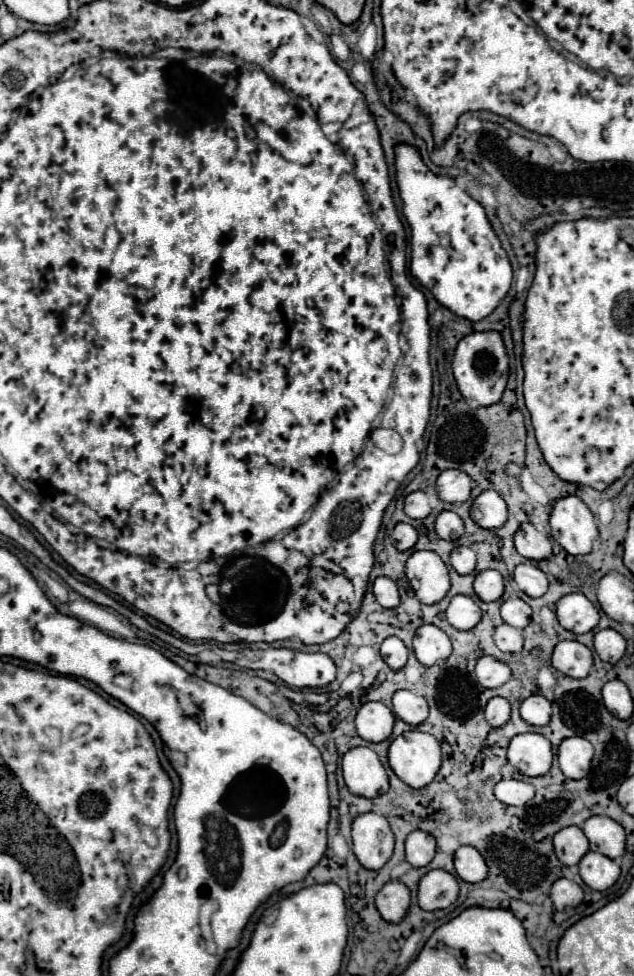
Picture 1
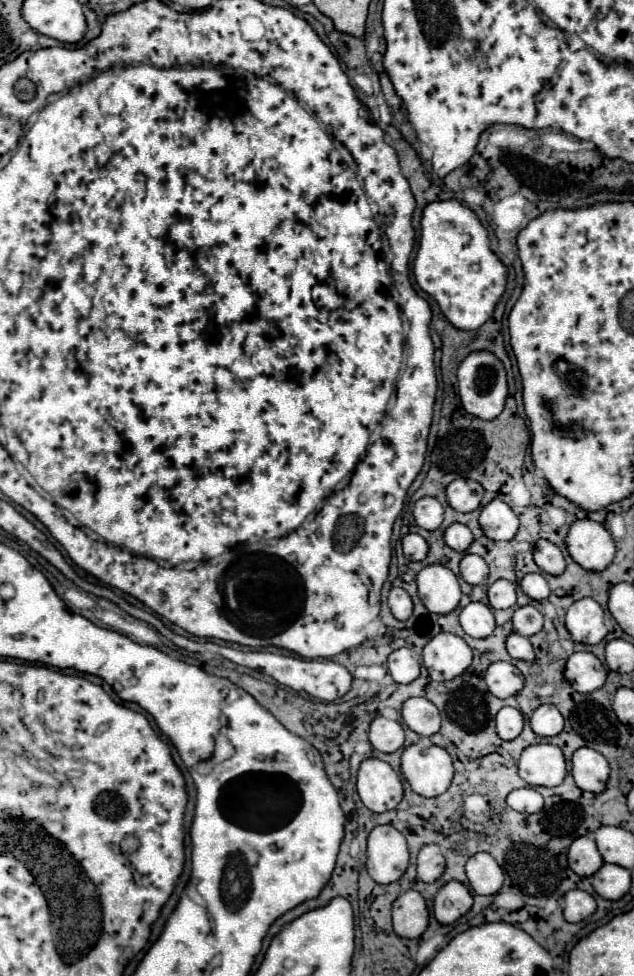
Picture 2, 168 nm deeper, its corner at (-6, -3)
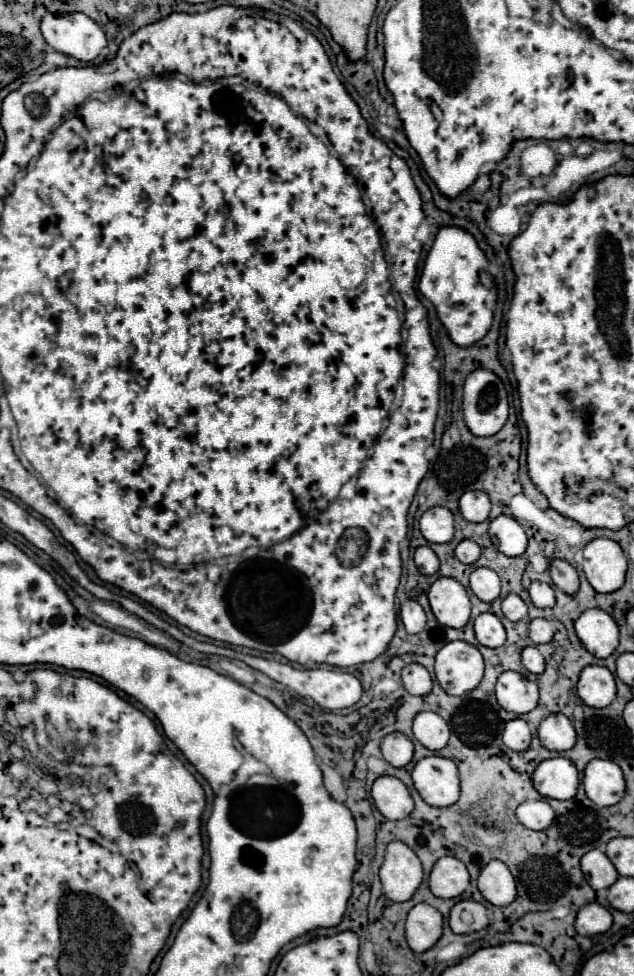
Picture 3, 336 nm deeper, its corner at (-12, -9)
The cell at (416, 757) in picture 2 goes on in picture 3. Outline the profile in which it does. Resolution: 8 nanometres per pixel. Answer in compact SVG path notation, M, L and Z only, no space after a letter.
M439 755L423 757L411 775L415 789L429 805L449 807L459 799L459 771L451 759Z

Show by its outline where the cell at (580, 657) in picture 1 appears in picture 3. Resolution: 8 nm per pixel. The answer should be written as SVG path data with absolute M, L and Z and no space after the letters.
M587 665L577 683L577 695L589 707L607 707L615 699L615 677L607 667Z

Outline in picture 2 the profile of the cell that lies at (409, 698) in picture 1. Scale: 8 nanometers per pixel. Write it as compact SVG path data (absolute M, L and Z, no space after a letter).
M411 697L403 703L403 721L421 737L431 737L441 727L441 715L437 707L423 697Z

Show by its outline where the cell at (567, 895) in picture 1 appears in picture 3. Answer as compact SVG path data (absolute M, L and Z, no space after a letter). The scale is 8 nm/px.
M587 903L577 911L577 919L575 919L575 929L579 935L597 935L597 933L605 933L613 923L613 917L609 913L607 907L599 905L599 903Z

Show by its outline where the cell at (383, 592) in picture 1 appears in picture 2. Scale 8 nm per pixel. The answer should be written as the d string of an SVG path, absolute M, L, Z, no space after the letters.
M393 587L391 593L389 593L389 609L391 609L395 619L407 621L411 617L411 613L413 613L413 601L411 601L409 593L405 589Z

